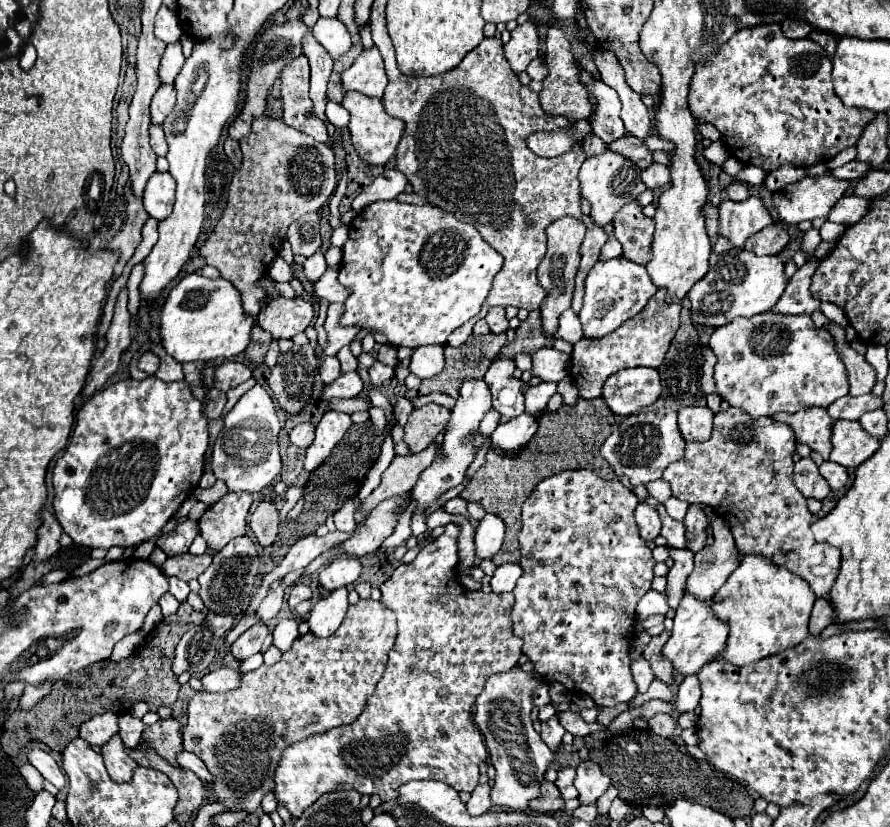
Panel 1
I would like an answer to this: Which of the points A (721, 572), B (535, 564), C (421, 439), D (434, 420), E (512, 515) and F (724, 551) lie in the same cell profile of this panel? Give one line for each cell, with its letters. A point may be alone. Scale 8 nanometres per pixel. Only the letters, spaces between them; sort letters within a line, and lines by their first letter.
A F
B
C D
E

